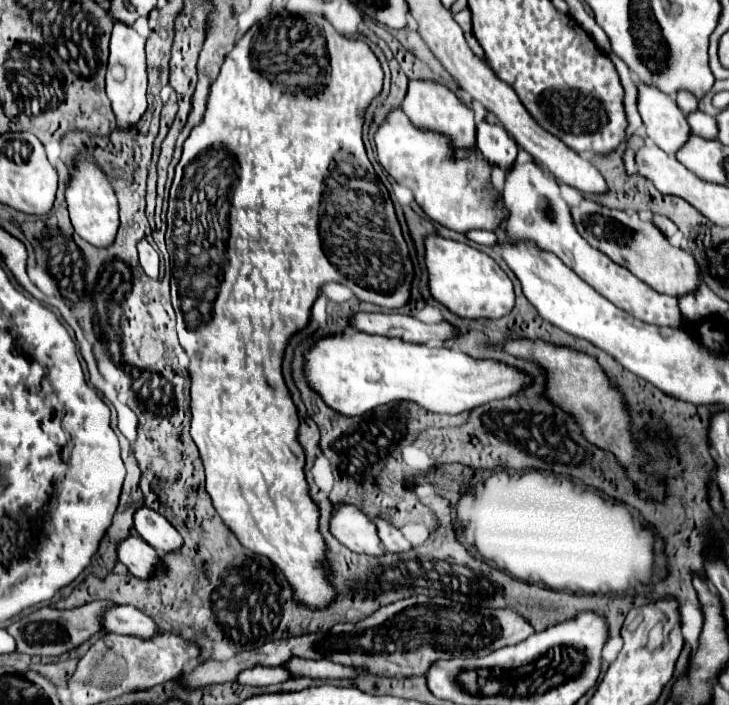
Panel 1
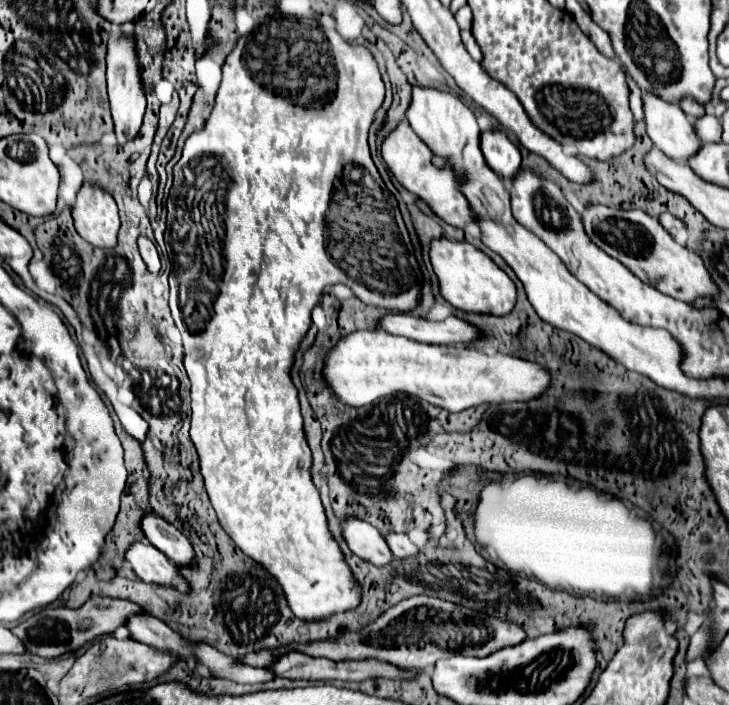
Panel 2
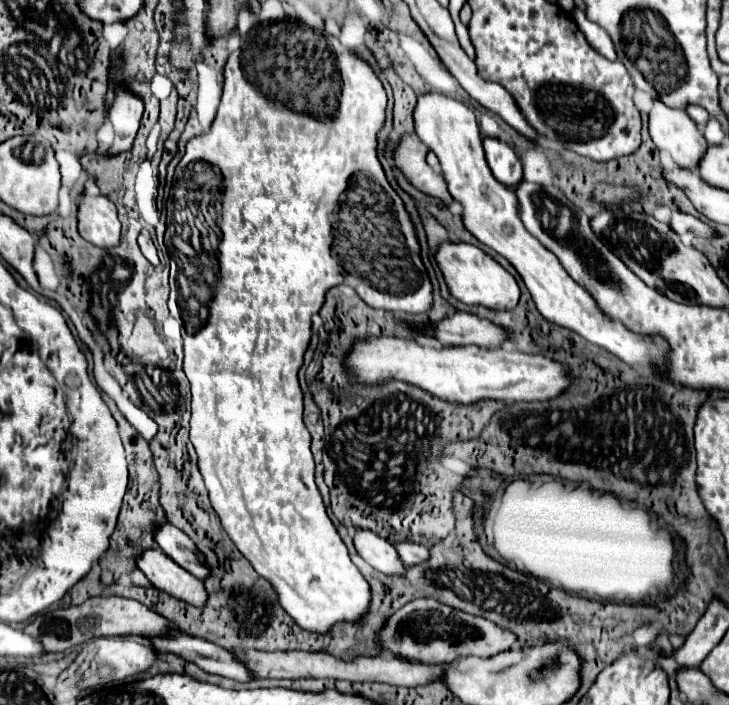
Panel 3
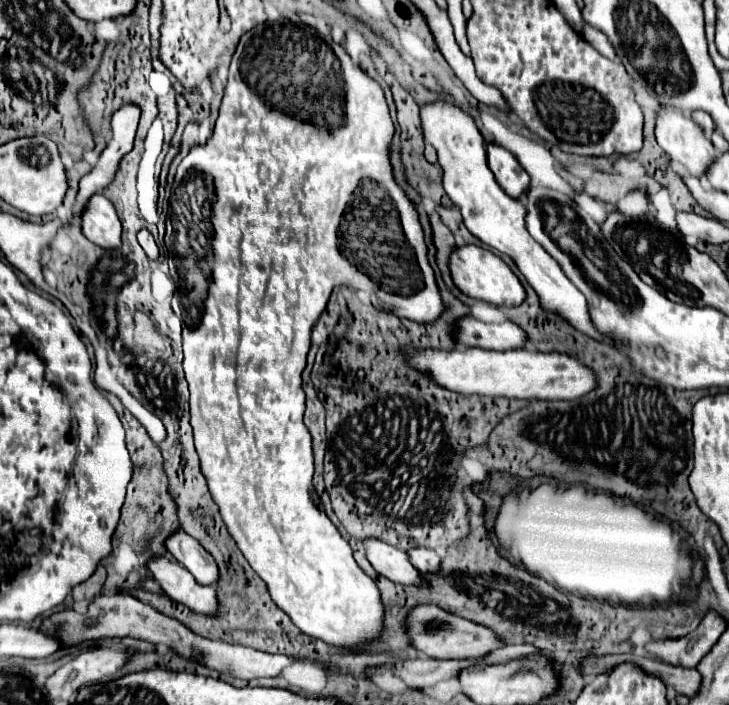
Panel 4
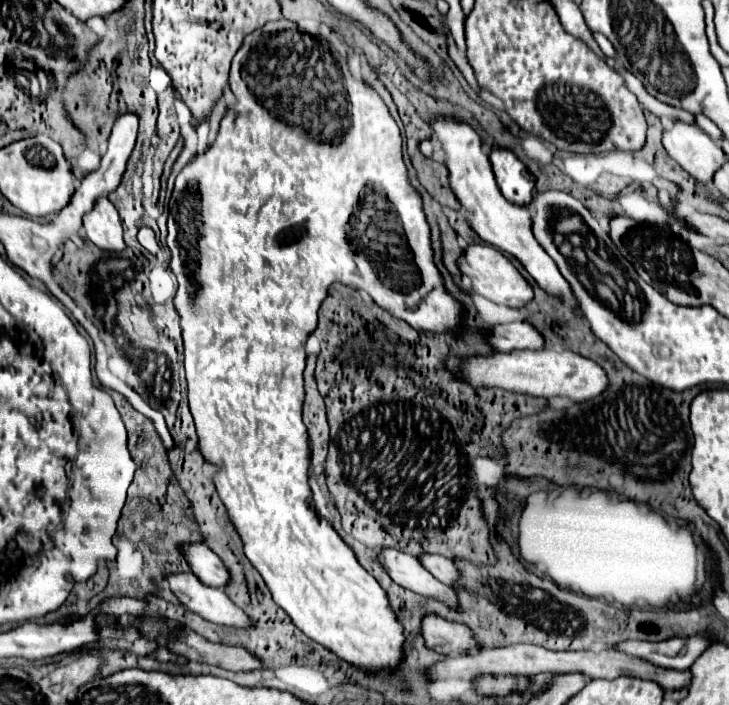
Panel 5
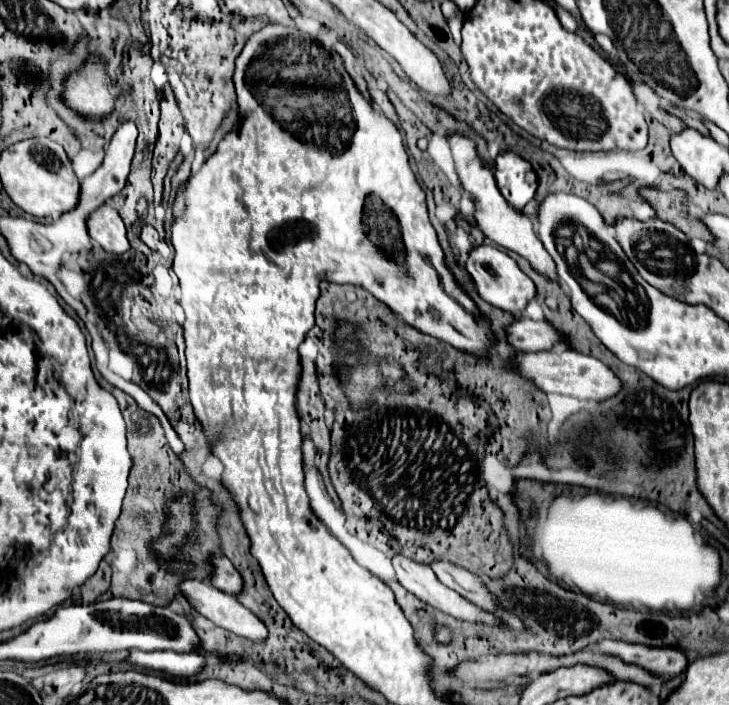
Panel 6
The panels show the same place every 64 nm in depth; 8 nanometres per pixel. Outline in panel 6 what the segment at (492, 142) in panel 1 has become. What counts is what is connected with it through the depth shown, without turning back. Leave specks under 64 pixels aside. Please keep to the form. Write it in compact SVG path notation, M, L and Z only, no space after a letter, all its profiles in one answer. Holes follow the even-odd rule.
M502 152L494 160L494 176L502 196L512 208L524 208L536 192L538 178L532 166L514 152Z

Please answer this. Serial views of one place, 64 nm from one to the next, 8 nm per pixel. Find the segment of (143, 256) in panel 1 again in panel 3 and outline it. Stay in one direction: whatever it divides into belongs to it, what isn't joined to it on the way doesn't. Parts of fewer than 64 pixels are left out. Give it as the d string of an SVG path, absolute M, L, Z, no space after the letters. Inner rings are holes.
M146 230L138 236L138 246L140 246L142 254L146 256L146 260L148 260L154 268L158 268L158 266L160 266L160 260L158 260L158 254L156 254L156 246L154 246L154 242L152 242L152 238L150 238L150 234L148 234Z

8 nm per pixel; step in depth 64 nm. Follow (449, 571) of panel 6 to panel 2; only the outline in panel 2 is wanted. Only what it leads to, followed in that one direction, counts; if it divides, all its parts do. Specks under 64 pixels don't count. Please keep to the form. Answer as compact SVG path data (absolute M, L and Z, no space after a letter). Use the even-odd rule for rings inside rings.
M386 534L386 544L392 550L392 554L396 558L404 558L404 556L412 556L418 552L418 548L408 540L406 534Z

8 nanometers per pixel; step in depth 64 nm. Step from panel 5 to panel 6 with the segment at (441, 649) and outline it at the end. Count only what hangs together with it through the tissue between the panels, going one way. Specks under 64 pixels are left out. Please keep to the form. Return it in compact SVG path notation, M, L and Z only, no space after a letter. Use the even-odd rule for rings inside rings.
M434 624L434 640L440 644L448 644L452 640L452 630L444 624Z

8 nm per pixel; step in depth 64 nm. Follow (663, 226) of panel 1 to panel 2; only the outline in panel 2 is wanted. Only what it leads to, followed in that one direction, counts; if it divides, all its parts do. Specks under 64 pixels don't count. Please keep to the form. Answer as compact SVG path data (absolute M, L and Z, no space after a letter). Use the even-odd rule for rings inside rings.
M660 214L660 224L666 228L666 232L670 232L670 234L676 234L676 232L680 232L680 230L684 230L684 224L680 224L680 220L676 220L672 214Z

